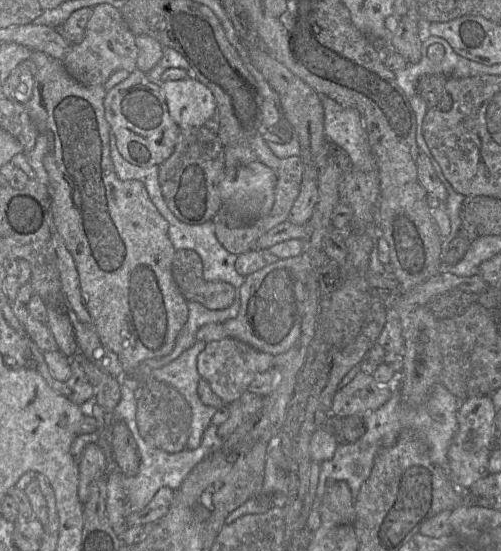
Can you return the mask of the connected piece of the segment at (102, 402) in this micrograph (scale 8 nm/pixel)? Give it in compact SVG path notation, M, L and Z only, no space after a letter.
M79 351L72 358L75 358L81 364L94 388L93 402L99 405L107 414L112 414L121 400L119 380L102 371Z

